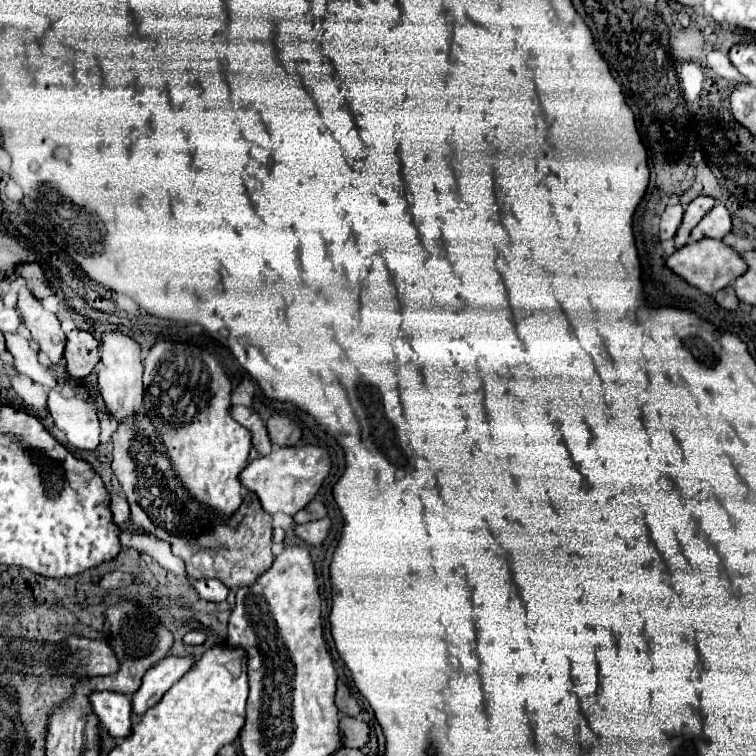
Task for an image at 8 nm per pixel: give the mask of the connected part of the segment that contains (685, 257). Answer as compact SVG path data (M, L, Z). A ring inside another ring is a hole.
M704 238L700 242L690 242L686 246L682 246L680 250L676 250L668 260L666 266L686 284L694 286L696 290L704 292L704 294L714 294L726 286L730 286L740 274L746 272L746 262L742 262L740 254L734 252L730 246L726 246L720 240L712 240L712 238Z

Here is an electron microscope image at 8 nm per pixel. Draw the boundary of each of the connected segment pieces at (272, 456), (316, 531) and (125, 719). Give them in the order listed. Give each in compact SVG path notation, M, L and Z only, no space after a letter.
M318 444L274 446L268 456L260 456L244 468L240 482L260 498L266 512L284 512L288 516L294 516L318 494L320 486L330 474L330 466L332 460L328 456L328 450Z
M322 518L322 520L314 520L314 522L306 522L306 524L296 526L296 534L304 542L316 546L316 544L322 544L326 540L326 536L330 534L330 526L332 526L332 520Z
M94 692L90 702L100 718L100 726L110 736L128 738L132 734L132 698L116 692Z

